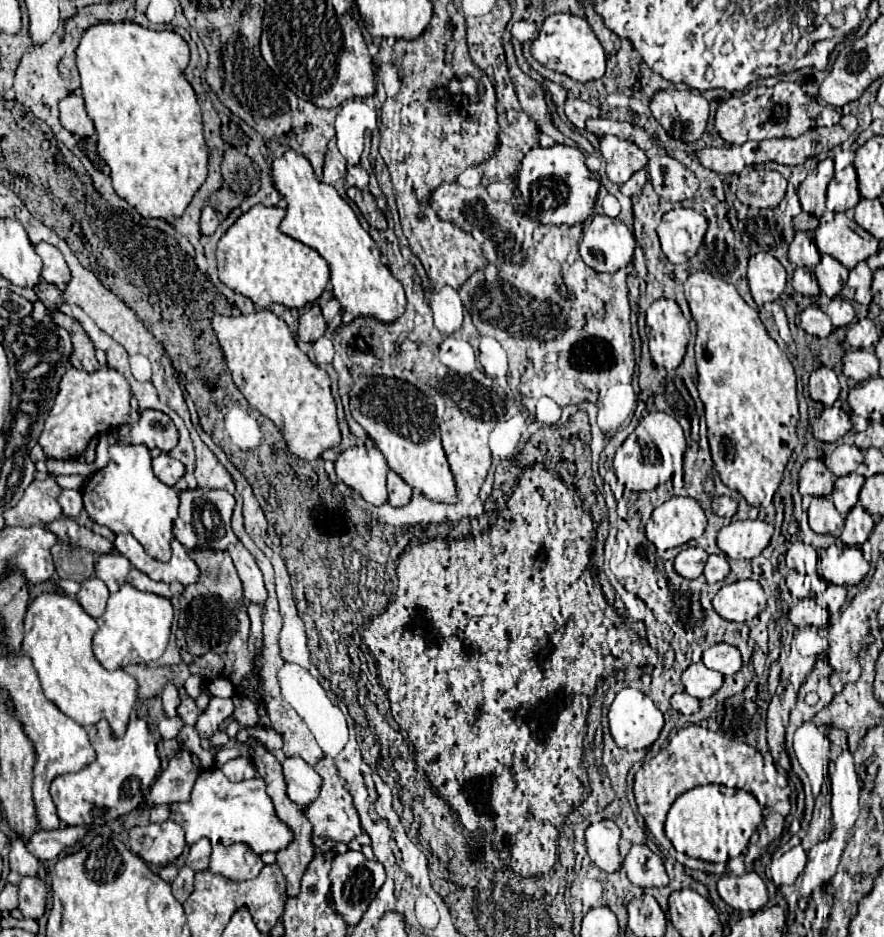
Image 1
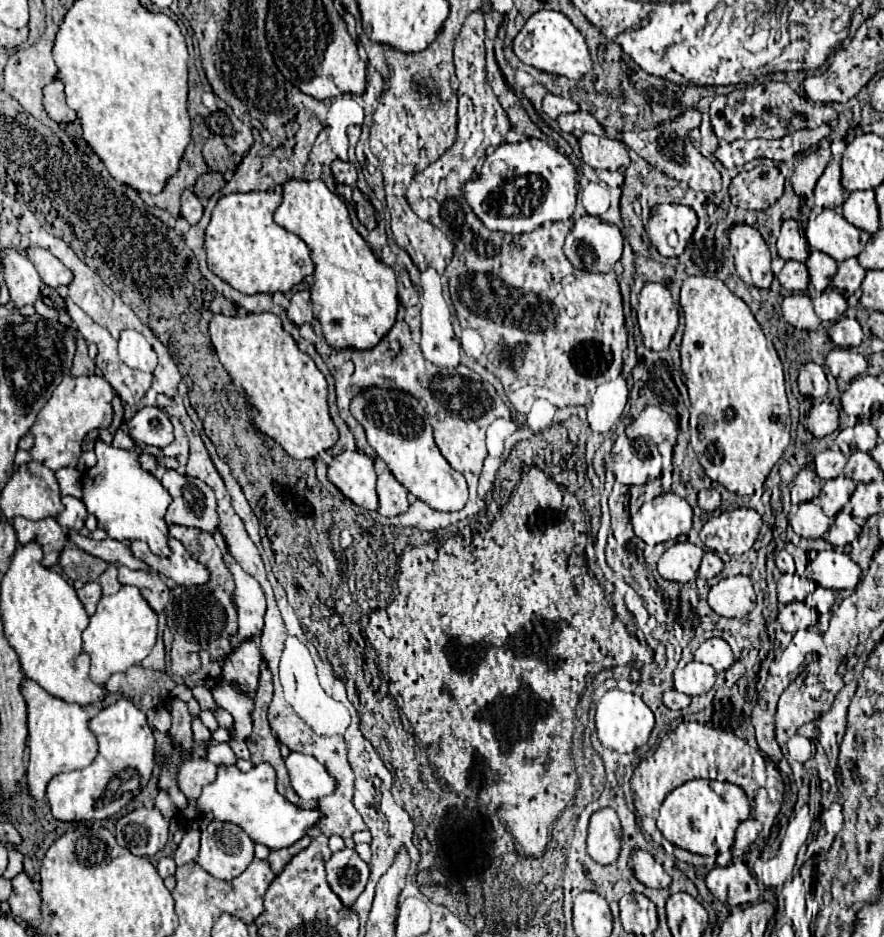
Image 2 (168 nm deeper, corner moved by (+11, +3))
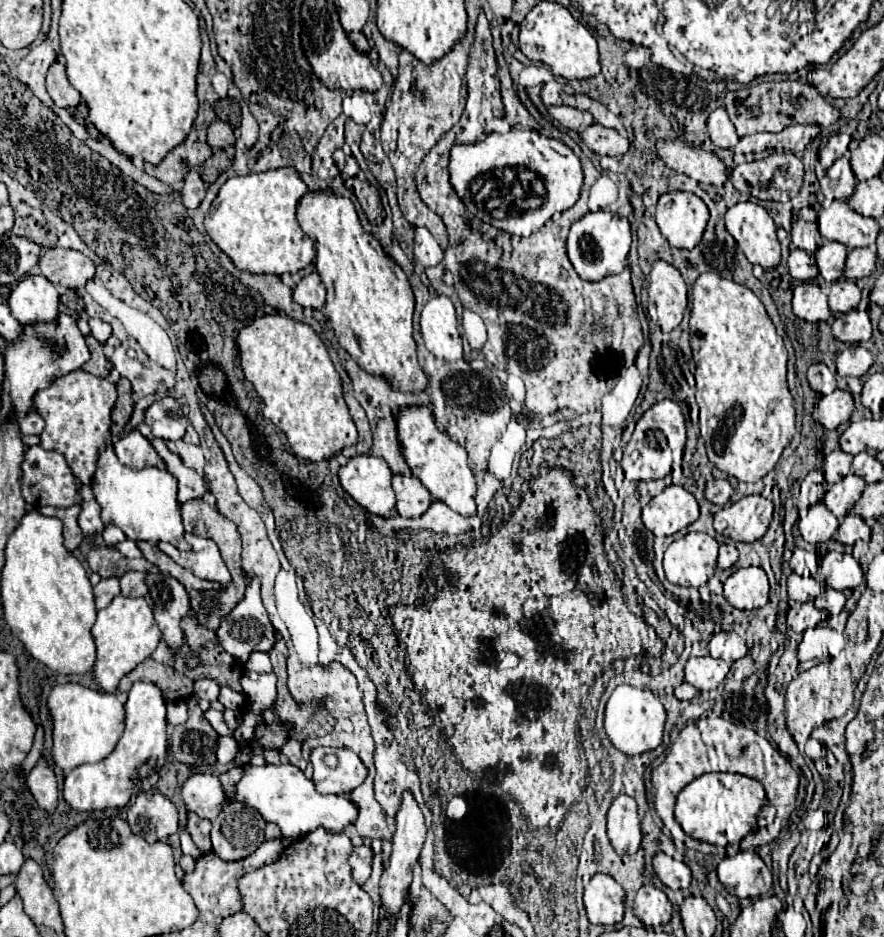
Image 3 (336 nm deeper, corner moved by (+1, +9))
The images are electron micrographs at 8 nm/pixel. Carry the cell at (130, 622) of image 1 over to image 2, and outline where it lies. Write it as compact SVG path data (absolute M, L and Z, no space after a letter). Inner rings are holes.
M122 586L112 596L102 596L96 614L90 618L88 628L82 632L82 650L90 656L90 678L96 684L106 684L116 672L126 672L130 666L140 664L154 648L158 632L158 614L148 606L136 586Z

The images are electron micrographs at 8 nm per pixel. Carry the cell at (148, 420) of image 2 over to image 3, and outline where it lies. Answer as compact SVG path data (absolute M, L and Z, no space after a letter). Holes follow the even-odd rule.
M166 396L162 400L156 400L146 410L146 424L152 428L152 434L156 438L176 442L184 436L188 418L184 416L184 412L176 400L172 396Z

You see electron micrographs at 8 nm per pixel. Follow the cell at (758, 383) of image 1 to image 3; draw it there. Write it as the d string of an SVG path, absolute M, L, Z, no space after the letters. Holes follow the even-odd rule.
M702 274L694 282L694 300L690 314L690 346L696 362L696 402L700 406L700 436L706 442L710 462L742 482L758 482L774 470L784 446L794 436L796 412L792 394L786 386L788 352L782 338L766 314L760 298L732 280L718 274Z

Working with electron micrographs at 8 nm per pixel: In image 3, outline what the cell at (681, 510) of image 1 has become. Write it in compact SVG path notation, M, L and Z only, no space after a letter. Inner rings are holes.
M668 486L642 508L642 520L654 536L670 536L698 520L696 498L682 486Z

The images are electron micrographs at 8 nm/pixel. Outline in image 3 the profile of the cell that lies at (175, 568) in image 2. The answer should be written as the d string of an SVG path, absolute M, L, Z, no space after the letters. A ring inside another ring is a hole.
M186 534L188 544L192 546L190 552L180 552L168 542L160 542L160 550L164 550L174 562L182 564L186 570L190 570L194 576L204 580L214 580L220 584L230 584L230 572L220 556L220 550L214 540L200 538L194 534Z

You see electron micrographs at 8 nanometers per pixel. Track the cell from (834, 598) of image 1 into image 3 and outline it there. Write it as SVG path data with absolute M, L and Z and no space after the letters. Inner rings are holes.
M826 587L825 591L814 600L816 608L829 614L826 619L821 619L822 622L825 621L826 623L829 617L839 615L840 612L842 612L842 608L845 607L845 604L845 594L838 592L838 590L832 590L832 588L828 587Z

